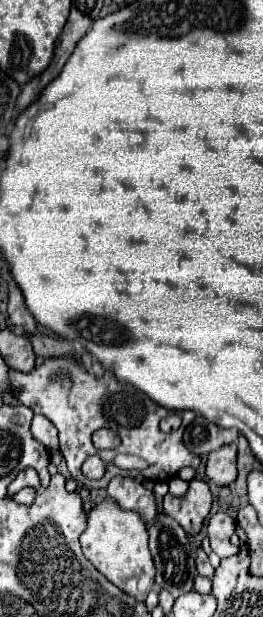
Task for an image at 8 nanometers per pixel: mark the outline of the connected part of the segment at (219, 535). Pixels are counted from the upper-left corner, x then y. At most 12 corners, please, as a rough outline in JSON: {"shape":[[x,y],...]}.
{"shape":[[215,513],[207,533],[213,553],[221,559],[239,553],[229,543],[235,533],[231,515]]}

